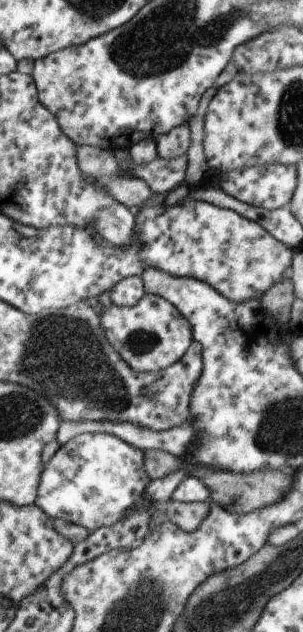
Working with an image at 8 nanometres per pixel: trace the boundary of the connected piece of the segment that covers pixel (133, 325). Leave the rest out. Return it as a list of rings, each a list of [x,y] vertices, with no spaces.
[[[145,294],[138,303],[130,307],[110,305],[99,317],[112,347],[140,374],[171,367],[186,353],[193,341],[190,323],[180,315],[174,305],[158,295]]]

